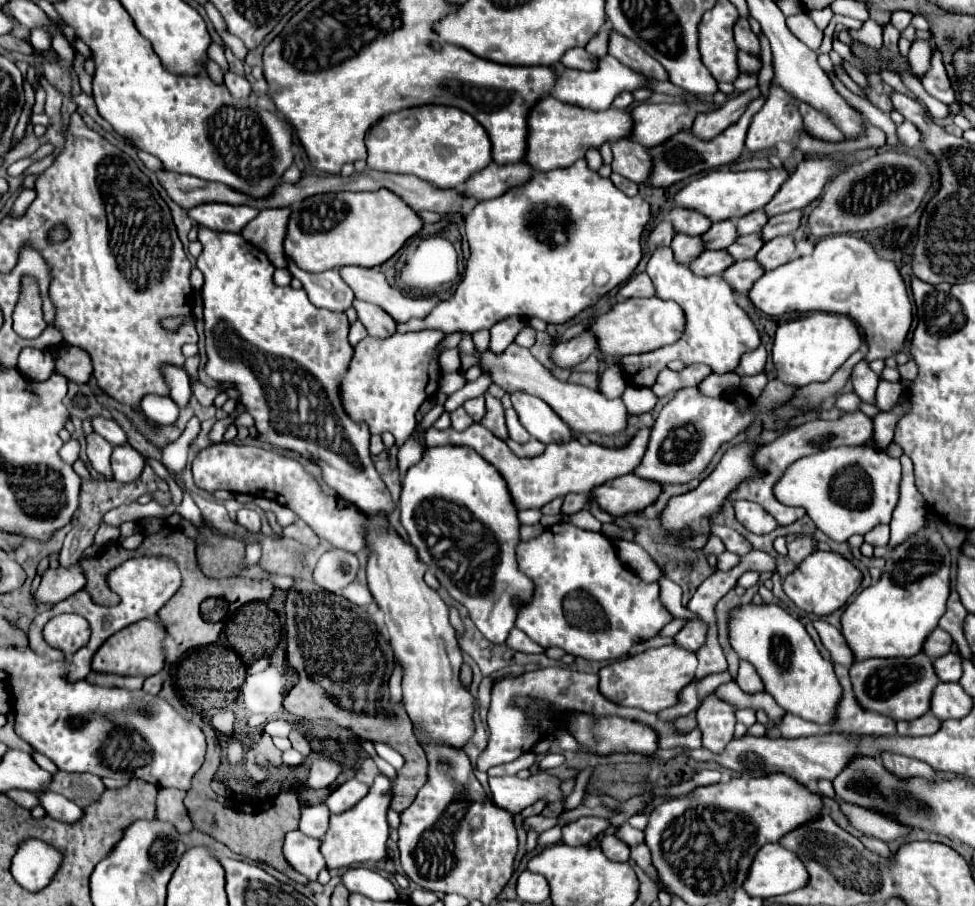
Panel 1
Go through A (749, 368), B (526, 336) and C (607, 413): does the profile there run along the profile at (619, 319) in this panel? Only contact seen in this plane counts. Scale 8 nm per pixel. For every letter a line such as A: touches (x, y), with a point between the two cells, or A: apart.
A: apart
B: apart
C: apart

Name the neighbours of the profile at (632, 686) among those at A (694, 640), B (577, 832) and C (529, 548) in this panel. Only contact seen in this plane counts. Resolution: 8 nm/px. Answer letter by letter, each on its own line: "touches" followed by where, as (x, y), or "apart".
A: touches (683, 648)
B: apart
C: touches (619, 659)

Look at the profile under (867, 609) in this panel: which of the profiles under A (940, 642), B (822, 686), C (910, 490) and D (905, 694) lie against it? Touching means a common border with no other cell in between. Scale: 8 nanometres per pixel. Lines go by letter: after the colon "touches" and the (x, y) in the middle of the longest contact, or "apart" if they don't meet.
A: touches (926, 638)
B: apart
C: touches (911, 536)
D: touches (888, 657)

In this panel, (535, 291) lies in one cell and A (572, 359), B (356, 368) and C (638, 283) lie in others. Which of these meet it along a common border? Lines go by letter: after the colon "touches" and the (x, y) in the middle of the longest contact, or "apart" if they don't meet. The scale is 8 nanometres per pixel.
A: apart
B: touches (422, 330)
C: touches (625, 281)

